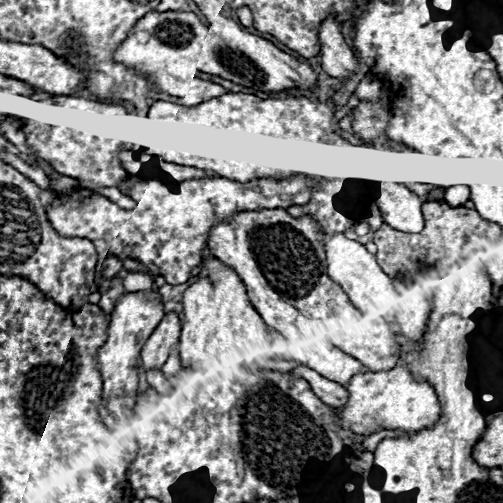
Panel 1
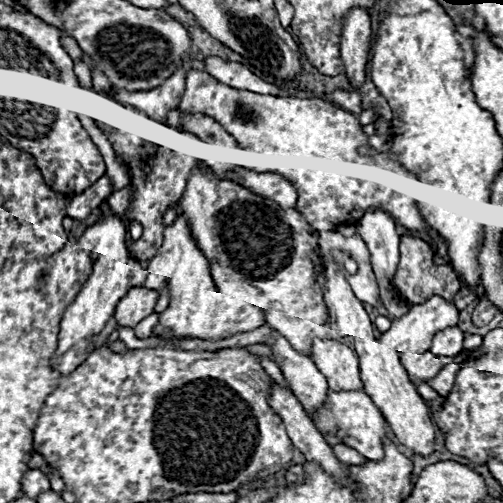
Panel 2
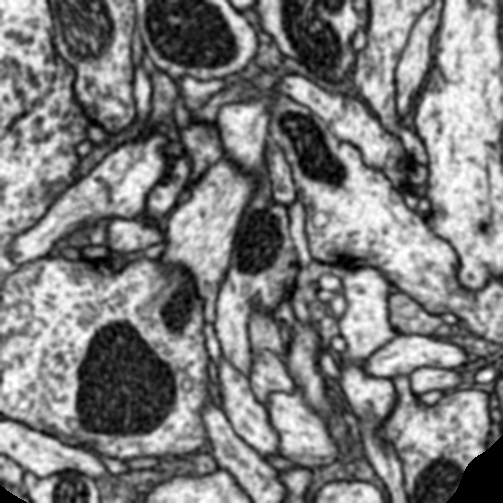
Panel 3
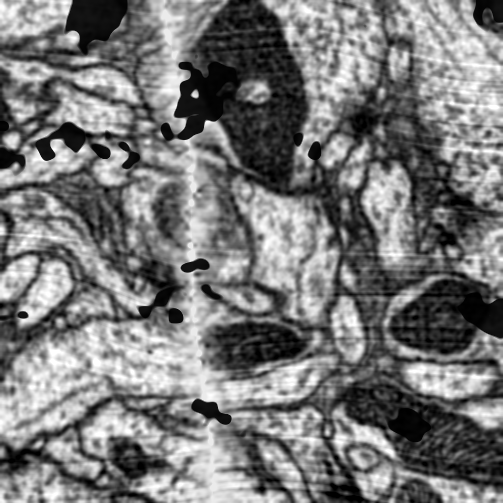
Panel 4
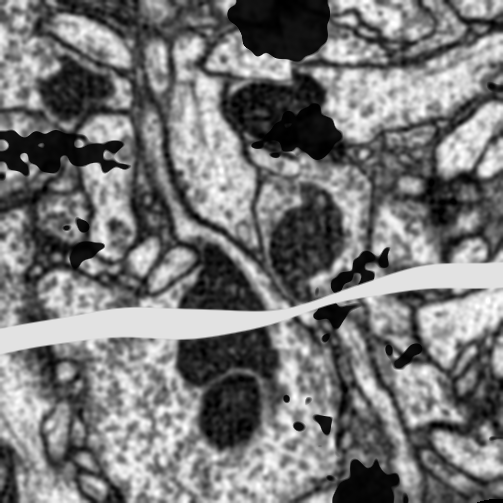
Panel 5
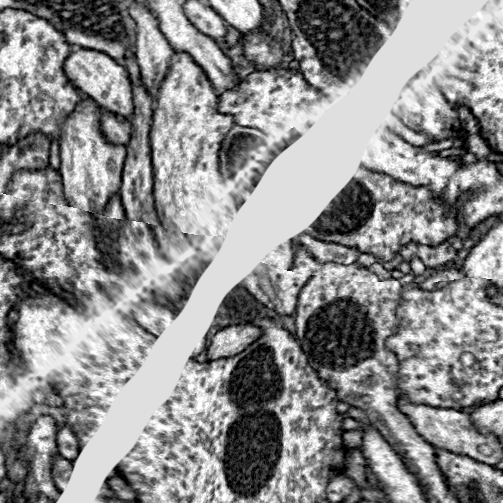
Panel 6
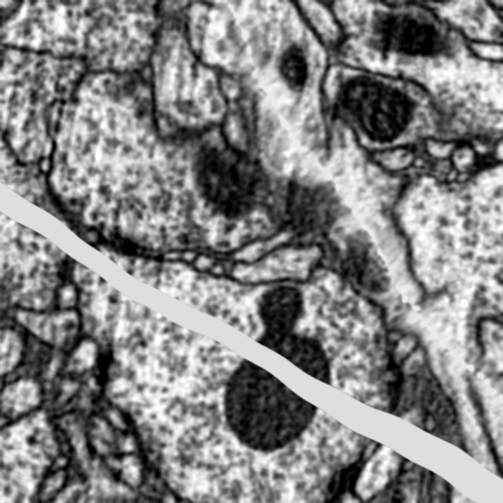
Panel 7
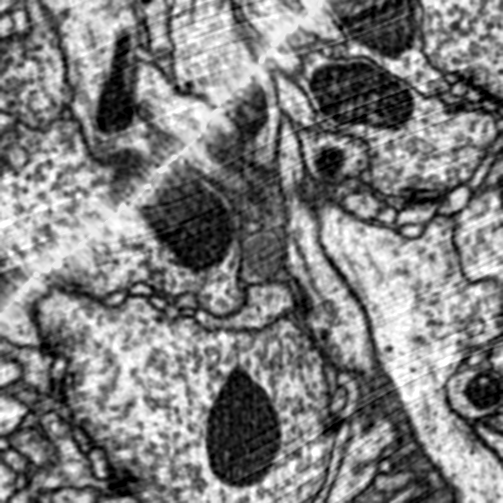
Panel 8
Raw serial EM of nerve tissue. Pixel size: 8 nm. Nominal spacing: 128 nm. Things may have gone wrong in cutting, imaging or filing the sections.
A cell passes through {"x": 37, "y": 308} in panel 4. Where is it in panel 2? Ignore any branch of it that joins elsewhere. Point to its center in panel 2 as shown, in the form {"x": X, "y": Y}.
{"x": 406, "y": 339}

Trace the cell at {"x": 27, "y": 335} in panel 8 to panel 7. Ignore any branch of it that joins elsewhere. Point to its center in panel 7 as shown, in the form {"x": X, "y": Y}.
{"x": 68, "y": 295}

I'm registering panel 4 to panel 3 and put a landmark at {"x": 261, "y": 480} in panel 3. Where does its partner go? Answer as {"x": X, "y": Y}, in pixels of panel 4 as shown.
{"x": 66, "y": 85}

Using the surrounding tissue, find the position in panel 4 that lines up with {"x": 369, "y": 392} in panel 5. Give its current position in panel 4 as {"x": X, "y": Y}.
{"x": 108, "y": 98}

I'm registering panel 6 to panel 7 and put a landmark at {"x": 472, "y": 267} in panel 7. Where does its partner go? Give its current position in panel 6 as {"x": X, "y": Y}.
{"x": 453, "y": 367}

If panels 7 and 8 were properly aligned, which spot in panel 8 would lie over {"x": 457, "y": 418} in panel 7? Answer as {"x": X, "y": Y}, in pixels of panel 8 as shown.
{"x": 401, "y": 451}

